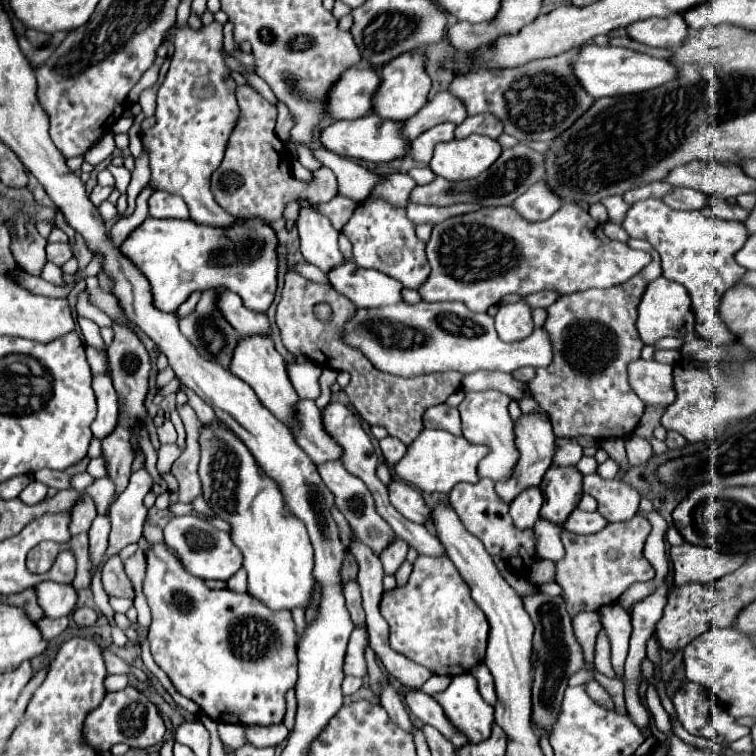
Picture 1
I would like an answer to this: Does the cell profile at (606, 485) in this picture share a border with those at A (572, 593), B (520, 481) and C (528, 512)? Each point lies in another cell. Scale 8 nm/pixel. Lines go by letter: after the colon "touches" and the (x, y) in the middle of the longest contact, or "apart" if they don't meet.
A: touches (623, 520)
B: apart
C: apart

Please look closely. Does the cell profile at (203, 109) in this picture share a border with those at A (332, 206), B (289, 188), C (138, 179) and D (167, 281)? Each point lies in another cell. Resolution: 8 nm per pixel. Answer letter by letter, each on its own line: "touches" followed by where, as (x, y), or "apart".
A: apart
B: touches (222, 160)
C: touches (148, 165)
D: touches (210, 224)

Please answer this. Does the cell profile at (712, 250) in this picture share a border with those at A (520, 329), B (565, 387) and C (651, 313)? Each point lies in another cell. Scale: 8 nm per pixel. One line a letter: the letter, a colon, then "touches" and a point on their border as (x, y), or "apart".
A: apart
B: touches (653, 248)
C: touches (669, 279)

